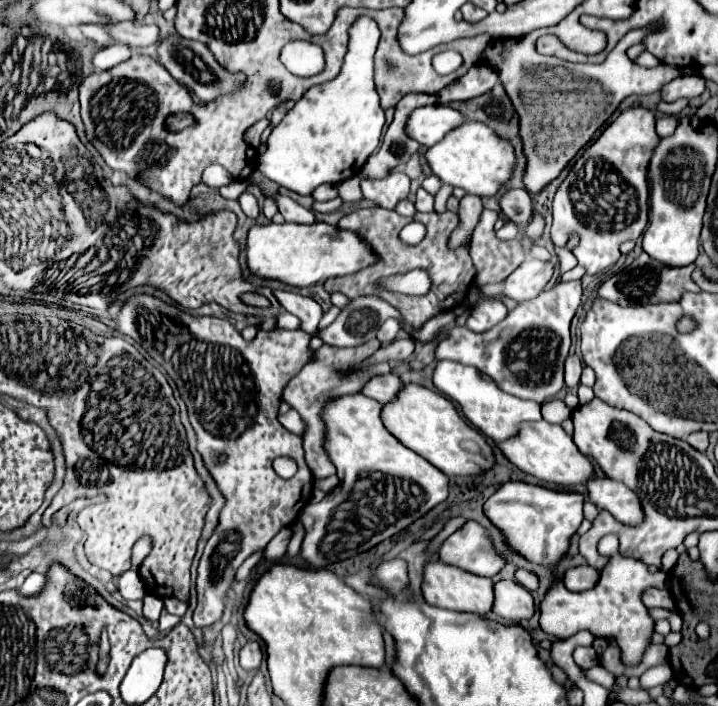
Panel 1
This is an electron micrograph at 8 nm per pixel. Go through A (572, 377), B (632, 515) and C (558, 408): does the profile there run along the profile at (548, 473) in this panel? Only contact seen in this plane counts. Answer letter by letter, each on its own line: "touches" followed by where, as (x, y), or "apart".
A: apart
B: touches (591, 480)
C: touches (551, 422)

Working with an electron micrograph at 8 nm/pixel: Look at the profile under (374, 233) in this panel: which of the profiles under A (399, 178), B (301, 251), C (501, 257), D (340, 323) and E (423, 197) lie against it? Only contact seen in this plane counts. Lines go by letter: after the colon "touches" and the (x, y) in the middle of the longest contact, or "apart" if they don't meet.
A: touches (384, 208)
B: touches (372, 250)
C: touches (472, 264)
D: touches (383, 299)
E: touches (425, 211)

